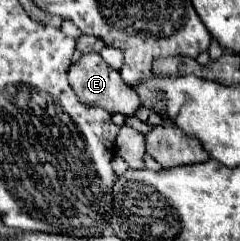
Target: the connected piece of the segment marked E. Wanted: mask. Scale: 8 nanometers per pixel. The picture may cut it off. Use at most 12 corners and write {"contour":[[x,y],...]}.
{"contour":[[97,53],[67,81],[87,107],[133,115],[139,97]]}

